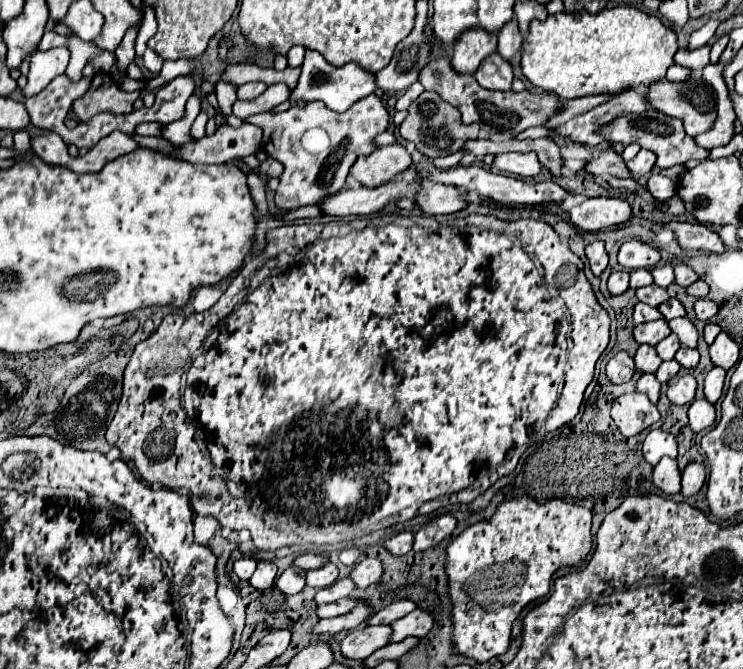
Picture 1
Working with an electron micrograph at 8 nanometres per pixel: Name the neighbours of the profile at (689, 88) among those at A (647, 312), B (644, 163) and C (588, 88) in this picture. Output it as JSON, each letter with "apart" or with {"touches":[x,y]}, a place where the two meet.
{"A":"apart","B":"apart","C":{"touches":[655,82]}}

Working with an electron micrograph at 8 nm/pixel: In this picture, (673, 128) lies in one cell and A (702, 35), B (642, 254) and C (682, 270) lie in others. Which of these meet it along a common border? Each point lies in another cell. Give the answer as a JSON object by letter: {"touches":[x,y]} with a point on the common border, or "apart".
{"A":"apart","B":"apart","C":"apart"}

